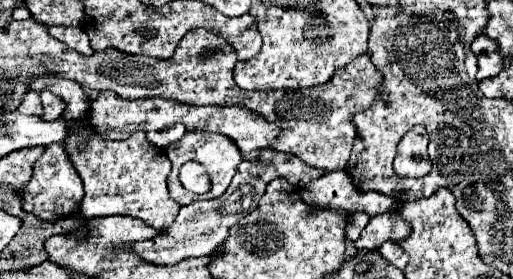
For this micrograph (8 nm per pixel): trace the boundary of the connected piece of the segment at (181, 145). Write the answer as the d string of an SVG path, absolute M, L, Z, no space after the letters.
M186 131L184 133L184 139L172 143L166 147L166 155L168 159L172 161L172 173L168 177L168 189L170 189L170 197L180 203L180 205L188 205L190 203L190 191L186 189L180 189L180 179L178 179L178 167L184 165L186 161L196 161L200 165L204 165L204 169L208 171L210 175L210 181L212 181L212 187L208 193L204 195L198 195L198 199L206 197L206 199L214 199L218 195L222 195L226 191L226 187L230 185L234 173L236 173L236 167L238 163L242 161L242 155L240 155L240 149L236 147L236 143L232 143L232 139L224 137L224 135L216 135L216 133L206 133L206 131Z

